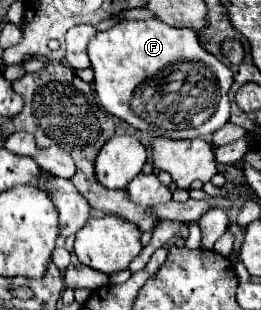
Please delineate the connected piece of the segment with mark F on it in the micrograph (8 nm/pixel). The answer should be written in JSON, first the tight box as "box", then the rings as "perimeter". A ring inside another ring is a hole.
{"box":[88,18,232,138],"perimeter":[[[148,18],[148,20],[136,20],[136,22],[120,22],[112,28],[98,32],[90,44],[88,44],[88,56],[92,60],[92,70],[96,78],[96,94],[104,110],[112,116],[122,118],[130,126],[144,130],[152,136],[164,136],[164,138],[200,138],[210,136],[218,128],[222,128],[230,118],[230,102],[228,102],[228,90],[232,86],[232,72],[228,66],[224,66],[216,56],[206,52],[196,38],[196,32],[190,28],[172,28],[164,24],[162,20]],[[170,64],[204,64],[206,72],[198,70],[196,74],[190,74],[182,88],[174,94],[162,94],[156,108],[144,108],[146,104],[142,92],[138,94],[136,88],[156,78],[158,72],[168,68]],[[202,112],[210,112],[208,120],[196,128],[196,116]]]}

